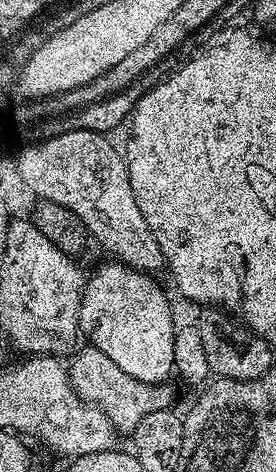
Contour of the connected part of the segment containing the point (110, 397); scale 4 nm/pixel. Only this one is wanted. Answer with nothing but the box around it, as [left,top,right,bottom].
[67,346,173,434]

